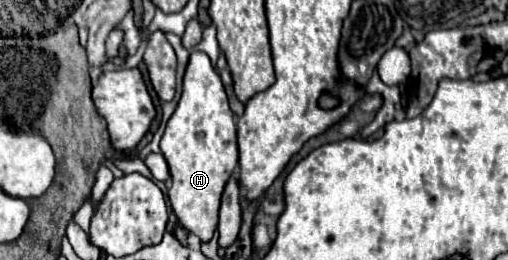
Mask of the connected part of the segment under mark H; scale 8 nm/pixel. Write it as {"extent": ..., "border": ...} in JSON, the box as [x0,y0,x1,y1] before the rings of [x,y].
{"extent":[160,51,238,241],"border":[[[194,51],[184,75],[184,89],[178,107],[160,139],[160,151],[170,167],[168,201],[178,223],[200,241],[210,241],[218,227],[220,197],[226,181],[238,165],[236,121],[218,73],[206,53]]]}

